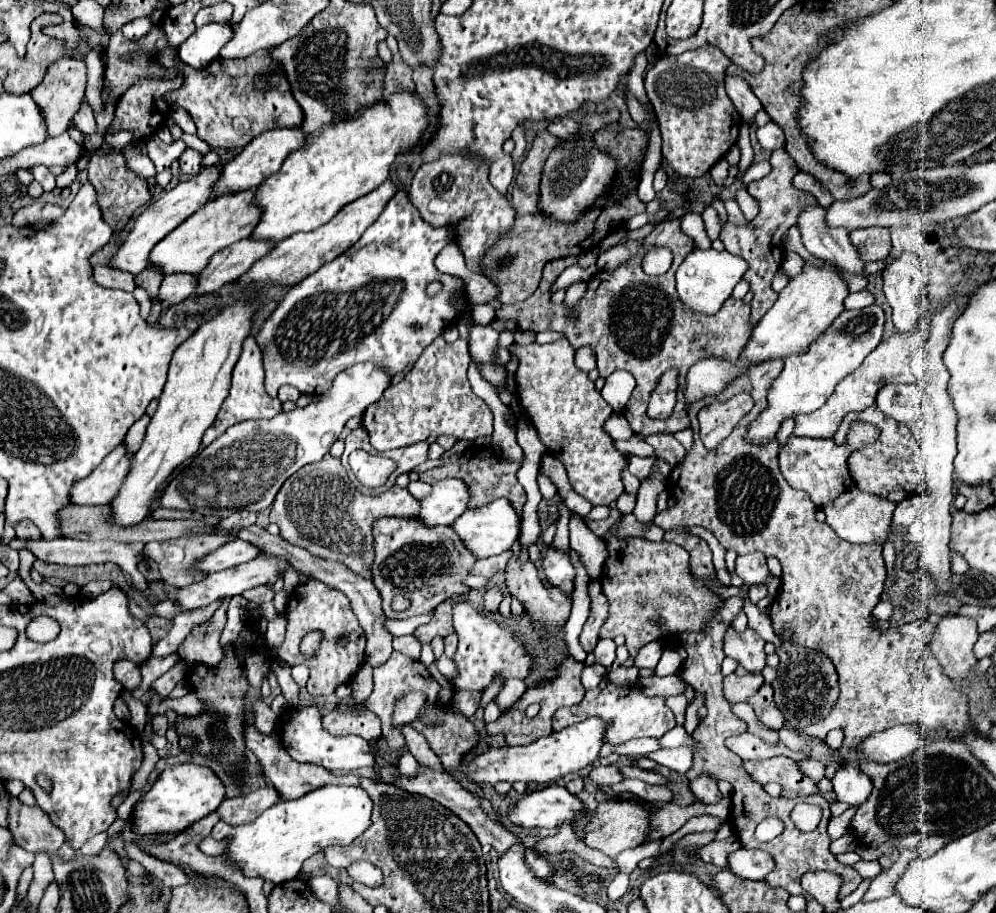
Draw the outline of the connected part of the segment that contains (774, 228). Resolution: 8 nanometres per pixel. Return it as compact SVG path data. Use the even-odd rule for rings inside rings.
M776 149L772 153L770 163L772 163L772 173L760 181L752 181L752 197L760 201L760 215L752 223L746 223L744 227L734 227L726 223L720 231L720 241L724 243L726 251L742 257L748 263L748 271L744 273L744 279L750 283L750 291L754 293L754 299L752 299L752 321L754 323L758 323L762 315L774 305L776 295L778 295L772 291L772 279L782 265L782 253L784 253L782 241L780 241L782 233L790 225L796 223L804 207L818 205L814 195L800 191L792 185L792 177L798 173L798 167L784 149ZM774 235L776 235L776 245L774 245Z

